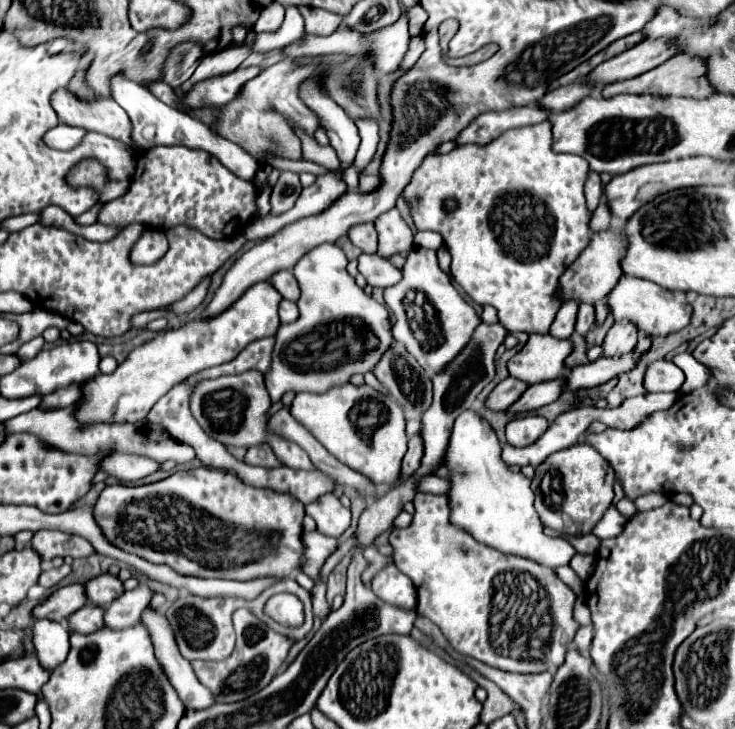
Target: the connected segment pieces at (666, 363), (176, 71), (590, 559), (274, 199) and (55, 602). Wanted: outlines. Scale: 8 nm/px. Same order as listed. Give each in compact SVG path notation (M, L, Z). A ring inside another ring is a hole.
M670 359L654 361L646 369L644 387L650 393L656 393L656 391L680 391L682 383L684 383L684 373Z
M182 41L174 45L168 57L164 59L164 65L160 71L162 81L168 83L170 87L178 87L184 79L188 79L194 73L202 57L204 57L204 49L196 41Z
M576 553L570 561L570 567L578 573L580 579L588 579L594 572L596 557L594 555L580 555Z
M284 171L280 173L280 179L272 191L272 197L270 197L270 213L272 215L280 215L284 211L288 211L296 197L300 195L300 181L298 181L298 173L292 173L292 171Z
M68 585L68 587L56 589L46 601L38 603L32 609L32 617L34 619L50 619L50 621L64 623L64 619L70 613L74 613L76 609L80 609L82 605L86 605L86 601L84 601L84 585Z

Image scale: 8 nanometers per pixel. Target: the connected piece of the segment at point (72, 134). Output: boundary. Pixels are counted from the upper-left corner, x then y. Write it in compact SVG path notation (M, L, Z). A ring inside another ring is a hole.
M56 125L44 135L44 143L50 149L74 149L86 135L86 129L80 127L70 127L70 125Z

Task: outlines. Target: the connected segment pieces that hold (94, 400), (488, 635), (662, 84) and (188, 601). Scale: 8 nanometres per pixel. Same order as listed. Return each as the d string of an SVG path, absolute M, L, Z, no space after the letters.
M260 281L256 285L252 285L228 311L224 311L222 315L208 319L208 321L190 321L188 325L180 327L180 329L168 329L166 333L158 333L158 337L154 337L152 341L136 347L128 359L124 363L118 365L118 369L110 375L96 375L94 379L86 381L82 385L82 397L80 397L80 405L76 407L76 421L80 425L98 425L98 423L130 423L140 427L146 421L148 411L152 409L152 405L166 395L174 385L182 383L184 379L188 379L190 375L196 375L208 367L216 367L222 365L226 361L232 361L248 343L262 339L262 337L270 337L276 333L280 319L278 319L278 305L282 301L282 295L276 291L276 287L272 287L270 281Z
M416 493L412 523L404 529L394 527L390 531L390 545L394 547L394 565L406 573L416 587L416 613L436 623L452 649L512 673L540 673L564 663L564 655L578 629L572 619L572 605L576 601L572 589L568 589L552 569L524 557L504 555L492 547L480 545L468 533L456 529L448 521L446 495Z
M676 55L674 59L658 65L652 71L646 71L634 79L628 81L618 81L612 85L604 85L602 89L602 97L610 99L622 93L636 93L636 95L658 95L658 97L692 97L692 99L706 99L708 95L712 95L712 87L708 85L706 77L704 77L704 63L698 57L690 57L690 55Z
M286 577L284 581L268 587L264 593L260 593L254 601L240 601L240 599L200 599L200 597L194 597L194 595L188 595L188 597L180 597L176 599L170 609L166 611L166 617L174 629L174 635L176 635L176 643L180 647L180 653L182 657L186 657L188 661L194 661L194 659L202 659L202 661L222 661L226 657L232 655L234 647L236 647L236 633L234 633L234 625L232 625L232 613L240 607L244 609L250 609L258 619L260 617L266 617L262 613L262 607L264 603L268 601L268 597L276 595L276 593L294 593L302 603L304 603L304 611L308 611L308 621L304 621L304 625L300 629L288 629L288 631L282 631L282 635L286 635L288 639L292 641L300 641L304 639L310 631L312 631L312 599L310 599L310 593L306 589L302 589L294 579Z

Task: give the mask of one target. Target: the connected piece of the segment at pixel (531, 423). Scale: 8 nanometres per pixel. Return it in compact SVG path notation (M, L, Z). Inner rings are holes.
M538 415L518 417L506 425L506 441L512 447L526 447L532 445L536 439L542 437L542 433L548 429L548 421Z

